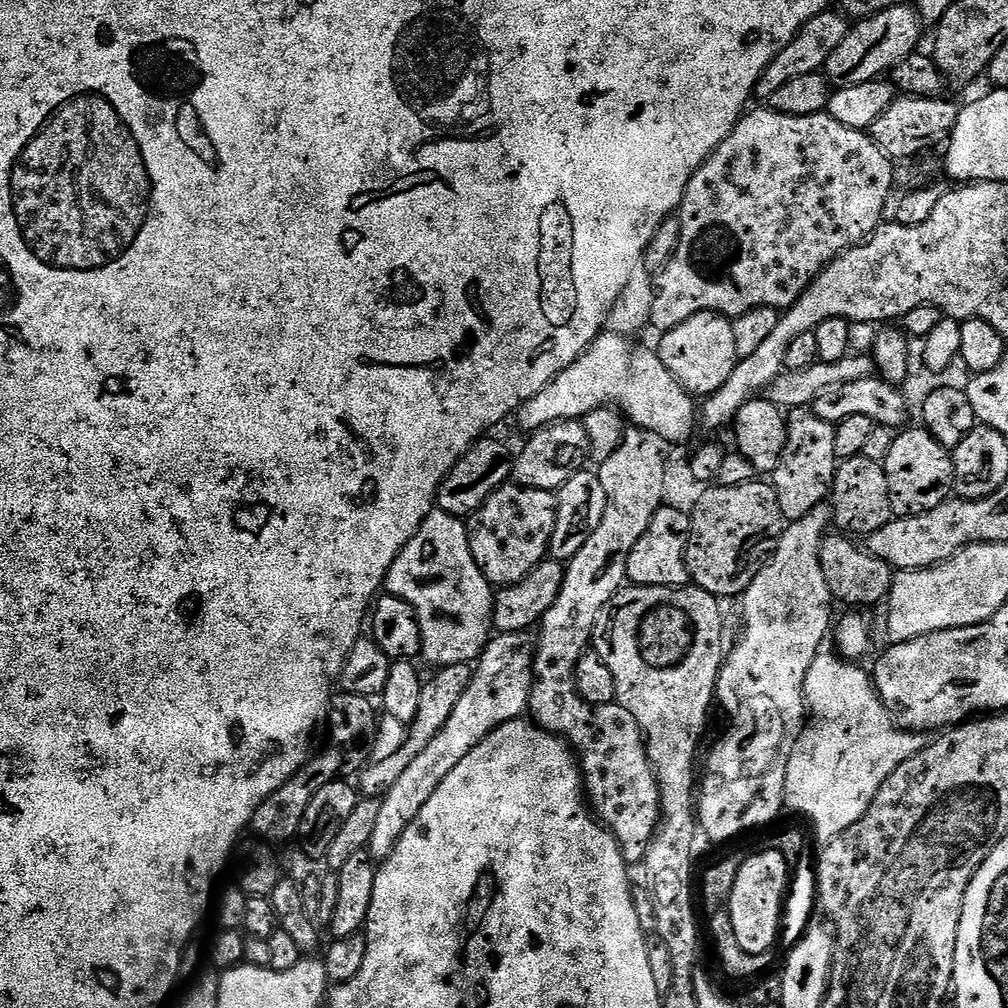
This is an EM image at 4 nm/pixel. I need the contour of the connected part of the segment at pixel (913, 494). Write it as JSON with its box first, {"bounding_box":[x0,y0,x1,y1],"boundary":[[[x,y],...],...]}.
{"bounding_box":[882,428,956,518],"boundary":[[[911,428],[897,435],[894,446],[890,446],[890,454],[886,454],[882,462],[886,470],[886,482],[890,482],[890,506],[896,518],[917,516],[934,510],[953,495],[956,482],[952,452],[943,448],[927,428]]]}

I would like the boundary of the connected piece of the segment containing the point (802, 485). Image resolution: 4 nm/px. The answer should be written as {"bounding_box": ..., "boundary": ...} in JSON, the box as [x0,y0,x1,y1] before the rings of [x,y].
{"bounding_box":[770,407,838,521],"boundary":[[[811,407],[793,408],[787,413],[788,441],[782,450],[782,458],[775,472],[771,473],[770,483],[778,494],[778,506],[782,506],[785,521],[806,518],[814,506],[829,499],[832,483],[836,477],[838,461],[834,454],[836,425],[818,418]]]}

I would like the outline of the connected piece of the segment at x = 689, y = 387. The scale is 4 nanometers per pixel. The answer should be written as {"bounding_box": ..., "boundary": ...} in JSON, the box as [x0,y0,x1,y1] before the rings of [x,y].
{"bounding_box":[658,312,737,398],"boundary":[[[699,312],[682,326],[674,326],[674,330],[663,333],[659,337],[658,355],[662,366],[670,370],[670,374],[693,398],[707,398],[714,395],[721,386],[734,374],[737,354],[734,350],[734,330],[732,320],[721,316],[718,312]]]}

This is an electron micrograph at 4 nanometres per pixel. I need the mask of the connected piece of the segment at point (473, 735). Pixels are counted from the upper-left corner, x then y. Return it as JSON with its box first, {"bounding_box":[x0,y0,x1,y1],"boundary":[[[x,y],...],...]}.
{"bounding_box":[367,632,534,862],"boundary":[[[501,632],[493,635],[475,661],[472,681],[466,686],[466,694],[458,698],[454,714],[446,718],[446,726],[426,742],[426,746],[406,766],[398,777],[398,782],[380,800],[378,818],[374,834],[370,834],[367,853],[373,861],[383,862],[394,850],[398,838],[406,834],[410,822],[418,818],[418,810],[430,802],[430,794],[446,782],[446,774],[474,750],[480,741],[486,739],[498,726],[511,720],[519,720],[528,712],[528,699],[532,693],[532,661],[534,659],[534,640],[528,632]]]}

